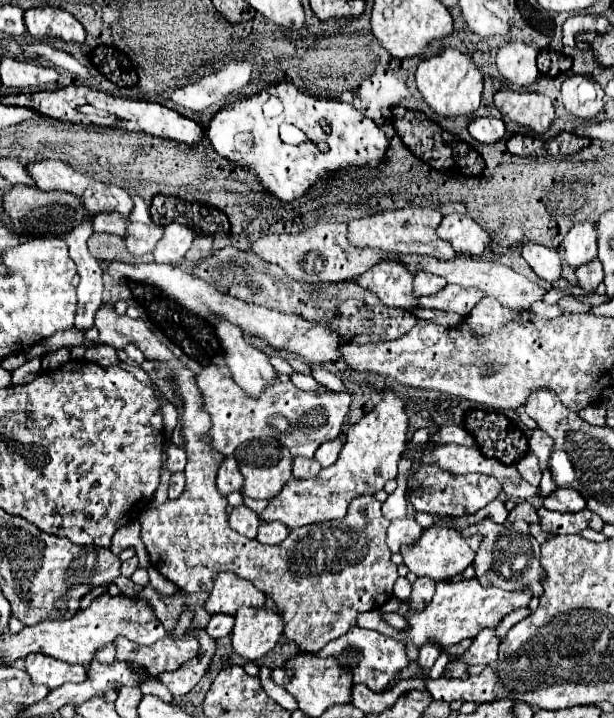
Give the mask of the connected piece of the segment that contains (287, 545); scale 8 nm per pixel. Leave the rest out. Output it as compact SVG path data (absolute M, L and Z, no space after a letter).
M104 305L96 313L96 327L100 331L100 341L114 347L114 349L124 349L128 343L136 345L146 361L152 361L156 367L154 371L162 377L170 377L176 383L176 395L182 401L182 439L184 445L182 449L186 451L188 463L184 469L186 475L186 489L178 499L166 501L160 507L148 507L140 515L140 539L150 553L152 567L156 567L166 579L170 579L182 593L198 593L206 591L210 593L212 581L218 573L222 571L232 571L242 579L252 581L260 591L264 591L278 607L280 617L284 621L284 635L292 639L300 651L318 651L322 649L328 641L340 637L346 633L352 625L356 625L356 615L362 611L372 611L378 609L384 601L392 597L392 585L398 579L396 565L390 561L390 549L386 545L386 529L390 525L388 519L382 517L380 513L380 503L372 495L362 495L356 497L344 519L340 521L324 521L324 523L314 523L314 525L304 525L298 529L292 529L290 535L278 543L278 545L262 545L256 539L242 537L240 533L232 531L228 527L228 513L226 513L226 497L216 491L216 473L220 469L220 461L224 461L222 453L216 453L216 449L210 445L210 415L204 411L202 405L202 393L196 385L194 373L172 353L162 345L156 335L146 327L142 319L130 319L128 315L118 317L114 313L112 305Z

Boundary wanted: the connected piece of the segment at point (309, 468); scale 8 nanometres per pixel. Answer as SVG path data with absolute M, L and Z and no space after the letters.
M304 457L294 459L294 465L292 465L294 479L312 479L318 475L318 471L320 471L320 465L314 459L304 459Z

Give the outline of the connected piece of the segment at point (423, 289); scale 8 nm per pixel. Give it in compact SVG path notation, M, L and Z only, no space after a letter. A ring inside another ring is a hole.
M416 273L414 277L414 295L420 297L420 295L432 295L436 291L440 291L442 287L446 285L446 281L438 275L432 275L432 273Z

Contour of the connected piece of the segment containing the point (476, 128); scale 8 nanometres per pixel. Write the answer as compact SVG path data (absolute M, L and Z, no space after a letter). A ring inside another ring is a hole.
M480 117L480 119L474 119L474 121L468 125L468 131L470 131L470 135L472 135L478 143L492 145L492 143L498 143L498 141L504 137L506 127L504 127L504 121L502 121L502 119Z

